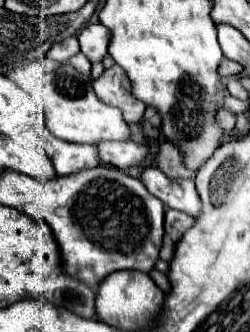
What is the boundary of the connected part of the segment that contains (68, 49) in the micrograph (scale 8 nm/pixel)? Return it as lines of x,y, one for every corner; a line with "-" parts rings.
70,38
70,40
64,40
64,42
58,42
54,44
50,50
48,50
48,58
54,58
58,62
64,62
66,58
70,58
72,54
80,52
78,48
78,40
76,38

